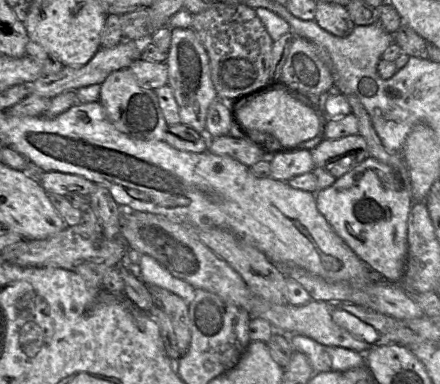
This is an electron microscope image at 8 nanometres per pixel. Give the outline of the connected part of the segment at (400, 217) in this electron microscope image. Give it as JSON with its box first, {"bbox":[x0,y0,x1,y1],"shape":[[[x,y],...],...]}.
{"bbox":[315,155,413,280],"shape":[[[369,155],[337,178],[331,186],[318,190],[315,199],[318,211],[372,272],[377,273],[383,280],[401,280],[407,264],[408,218],[413,204],[412,185],[411,188],[400,185],[391,166]]]}

